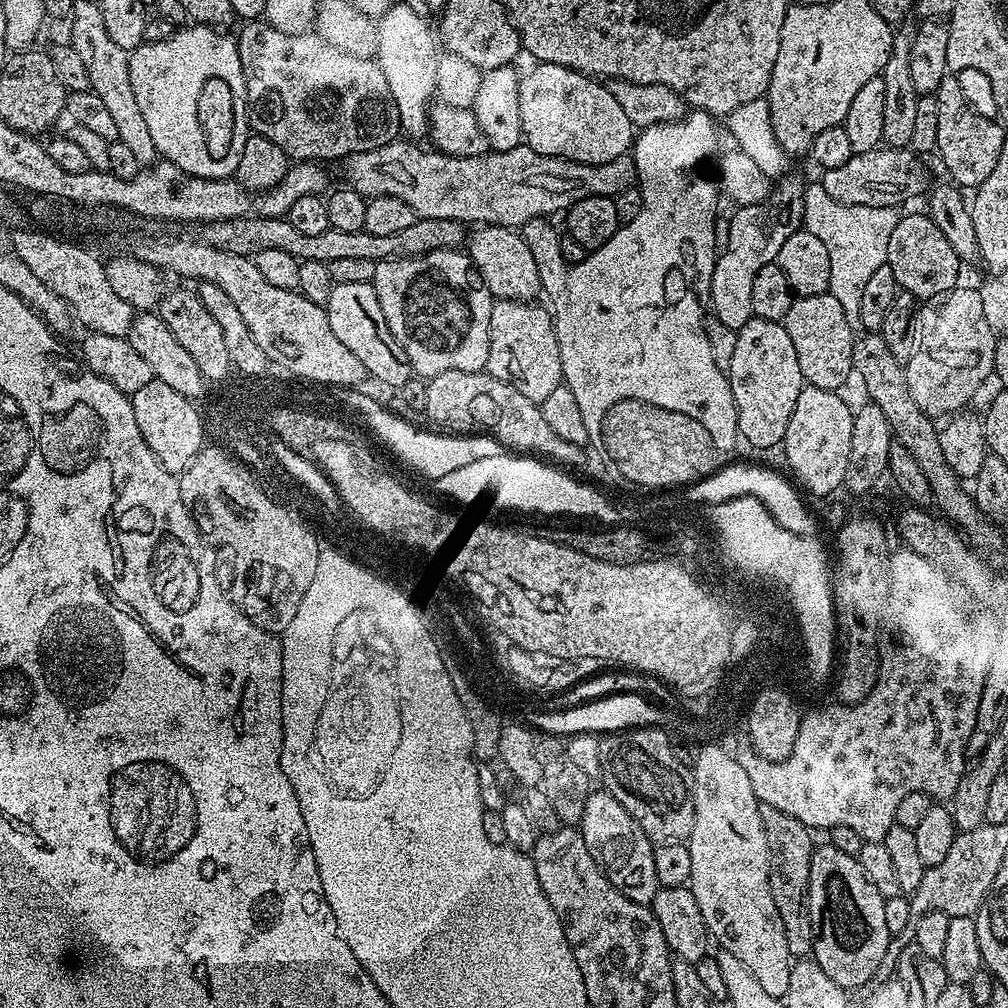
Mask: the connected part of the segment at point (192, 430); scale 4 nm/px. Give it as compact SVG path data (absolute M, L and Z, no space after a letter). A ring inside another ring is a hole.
M153 378L146 386L134 390L130 394L132 401L132 422L138 426L138 434L146 438L146 446L154 450L154 458L162 462L166 471L179 474L194 462L194 454L198 454L206 446L204 430L206 420L196 409L197 405L188 400L178 390L166 386L166 382Z

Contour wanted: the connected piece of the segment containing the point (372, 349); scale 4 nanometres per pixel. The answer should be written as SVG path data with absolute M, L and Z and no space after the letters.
M371 283L333 284L326 311L330 330L338 342L342 342L342 346L346 346L358 358L358 362L362 362L365 373L371 379L382 379L400 388L414 376L406 350L398 346L398 338L394 338L394 334L390 334L390 326L386 326L386 314L382 314L382 306L378 306L378 294Z

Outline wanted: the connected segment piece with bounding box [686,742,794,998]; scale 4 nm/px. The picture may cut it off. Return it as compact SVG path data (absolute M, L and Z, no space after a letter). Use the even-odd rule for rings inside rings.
M705 743L705 748L697 754L696 764L692 768L694 830L692 837L686 841L690 850L690 887L711 939L715 943L717 940L723 951L734 954L734 958L738 958L738 962L742 962L742 966L746 966L746 970L758 978L768 993L782 998L786 994L786 986L790 986L790 970L794 960L788 955L782 918L778 918L778 910L770 894L768 847L766 834L762 830L761 803L756 799L750 778L746 778L746 770L742 770L739 759L716 744Z

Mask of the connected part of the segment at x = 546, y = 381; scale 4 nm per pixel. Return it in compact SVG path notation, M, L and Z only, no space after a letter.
M496 300L490 310L490 354L487 372L494 378L514 386L525 398L537 402L544 400L563 381L562 354L558 350L558 338L554 317L540 302L527 300Z

